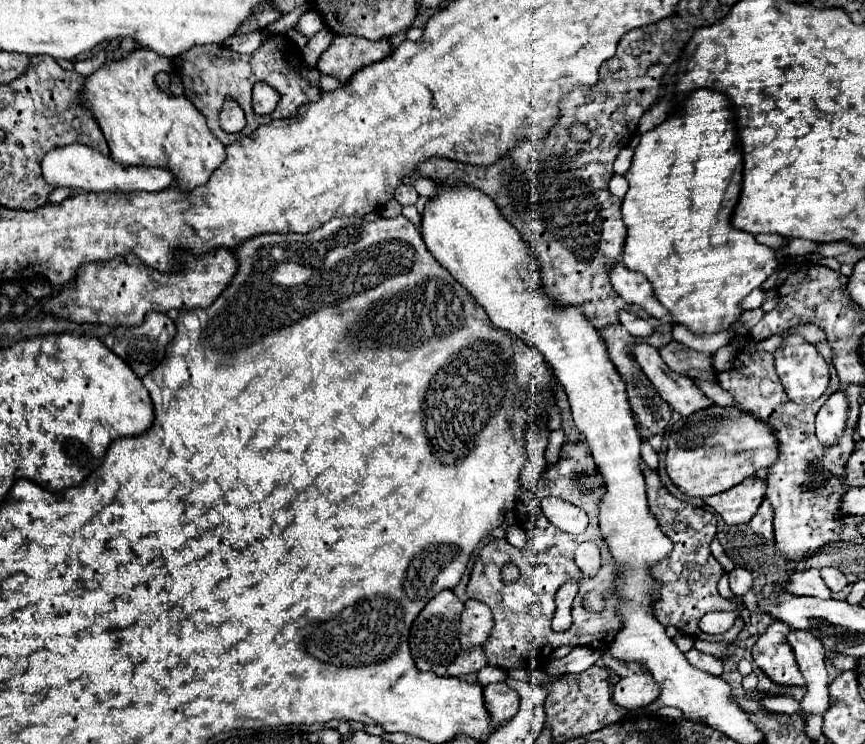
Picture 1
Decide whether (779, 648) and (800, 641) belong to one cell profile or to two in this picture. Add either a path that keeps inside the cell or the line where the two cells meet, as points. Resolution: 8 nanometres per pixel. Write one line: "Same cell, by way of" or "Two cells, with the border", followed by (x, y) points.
Two cells, with the border (792, 630), (788, 634), (787, 641), (789, 641), (795, 652), (797, 665), (806, 681), (805, 686)

